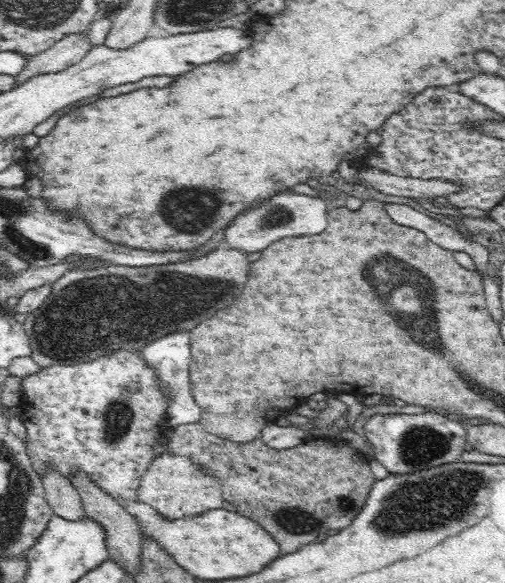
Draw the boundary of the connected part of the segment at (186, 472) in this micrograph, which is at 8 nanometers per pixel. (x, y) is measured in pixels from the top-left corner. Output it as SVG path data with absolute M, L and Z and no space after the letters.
M171 449L152 456L151 462L139 476L137 494L141 500L163 513L165 517L196 515L205 509L221 508L225 502L217 477L211 475L201 463L197 463L193 455L175 453Z

